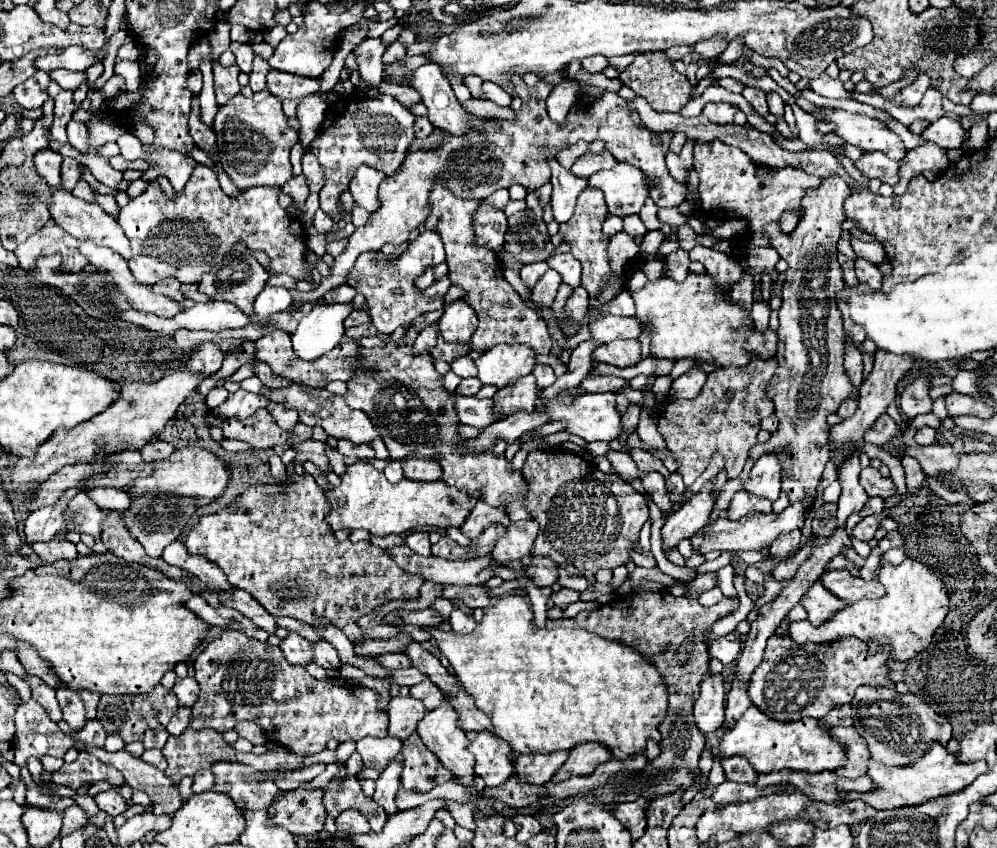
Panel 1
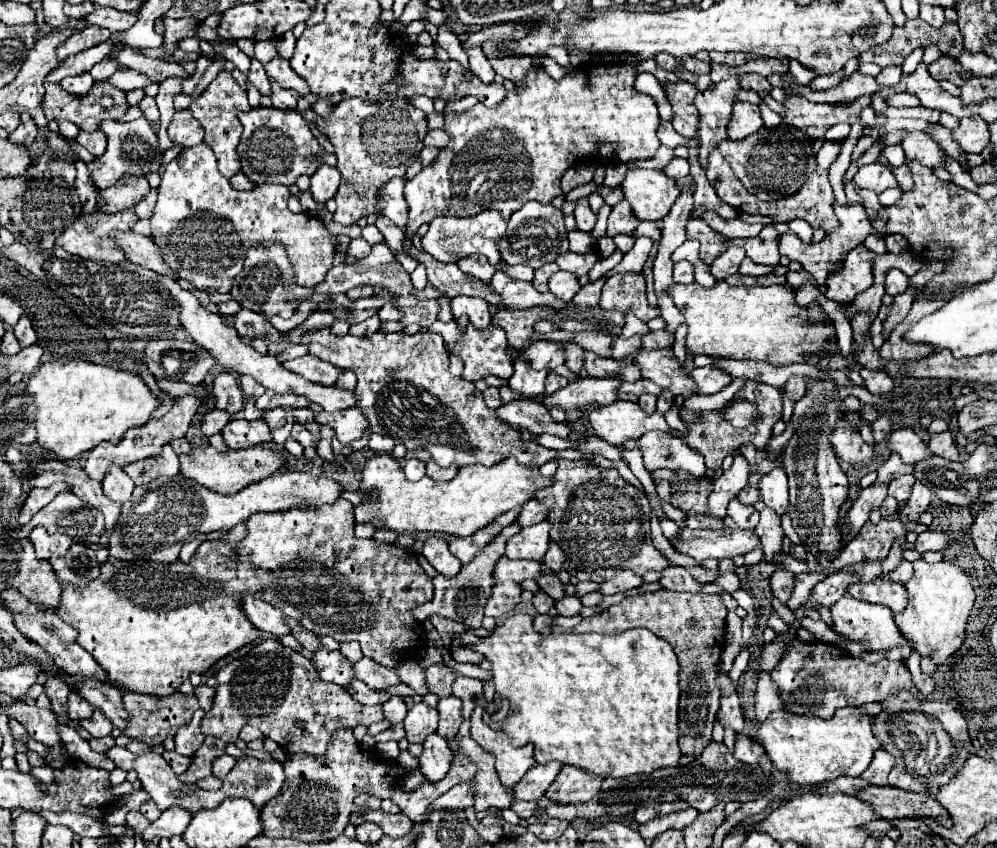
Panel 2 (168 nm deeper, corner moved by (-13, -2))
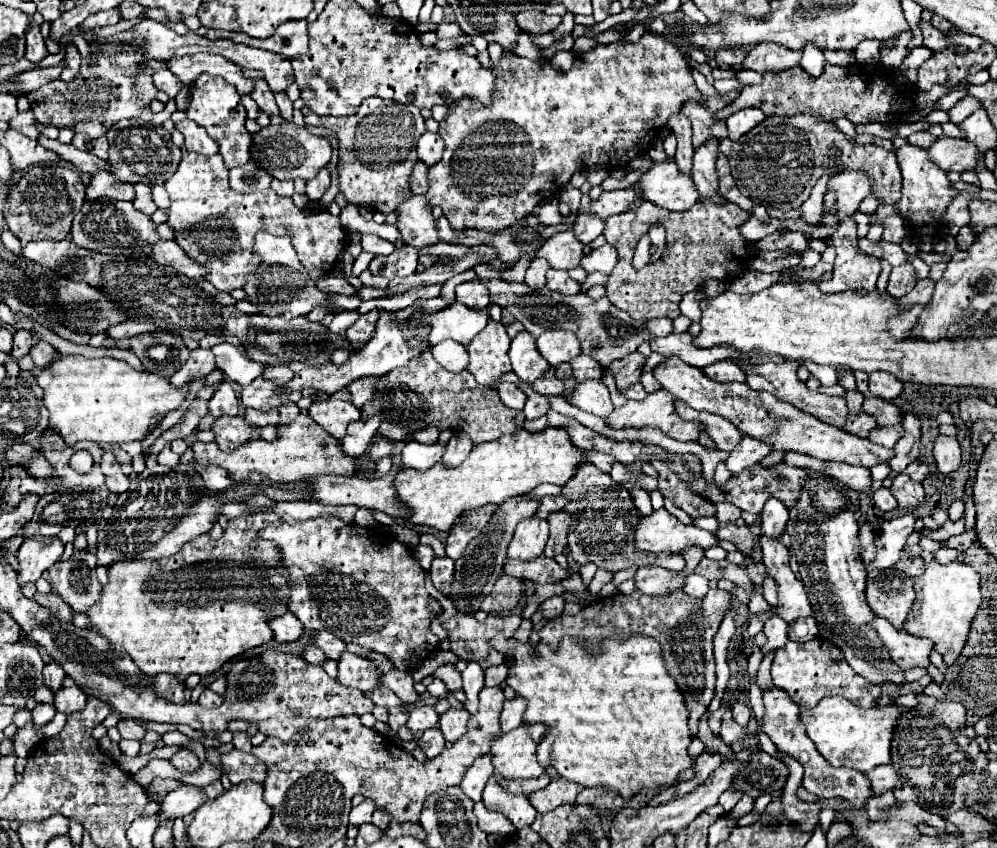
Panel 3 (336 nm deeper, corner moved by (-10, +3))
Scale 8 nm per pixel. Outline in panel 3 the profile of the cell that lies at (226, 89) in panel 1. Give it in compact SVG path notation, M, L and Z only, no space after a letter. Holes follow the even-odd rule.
M201 74L193 86L191 86L191 104L187 108L187 118L201 124L209 136L219 144L219 152L223 156L223 162L227 168L243 166L249 162L249 146L251 146L251 134L245 128L245 106L241 104L239 92L235 86L225 82L223 78Z

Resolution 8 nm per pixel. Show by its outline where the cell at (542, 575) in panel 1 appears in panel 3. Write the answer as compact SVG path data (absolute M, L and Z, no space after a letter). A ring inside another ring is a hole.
M553 512L547 518L547 522L549 522L549 540L545 546L545 556L553 558L553 556L561 554L567 546L569 522L567 522L567 514L563 514L563 512Z

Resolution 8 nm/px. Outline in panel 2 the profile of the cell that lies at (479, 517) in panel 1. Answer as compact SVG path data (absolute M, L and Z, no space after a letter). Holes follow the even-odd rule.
M530 499L522 507L522 513L518 515L518 523L520 523L520 527L528 527L528 525L534 525L538 521L544 521L548 517L548 513L550 513L548 507L540 505L536 499Z

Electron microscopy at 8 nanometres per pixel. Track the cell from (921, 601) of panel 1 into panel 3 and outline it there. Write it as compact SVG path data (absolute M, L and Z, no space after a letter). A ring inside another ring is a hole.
M933 560L925 564L923 576L915 580L915 594L919 598L913 602L903 630L915 636L929 638L935 644L935 650L943 656L943 662L951 666L965 646L971 620L981 604L979 574L963 562L939 564Z

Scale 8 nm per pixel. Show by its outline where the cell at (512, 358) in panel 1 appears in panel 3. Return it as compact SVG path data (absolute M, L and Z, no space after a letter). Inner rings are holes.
M563 330L543 332L537 338L537 350L551 366L557 366L561 362L571 362L581 354L581 346L575 334L567 334Z

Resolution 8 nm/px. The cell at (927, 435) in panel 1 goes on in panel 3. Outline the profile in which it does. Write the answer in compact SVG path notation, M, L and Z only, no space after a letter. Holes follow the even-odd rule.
M937 436L933 446L933 456L937 462L937 470L949 474L961 464L961 448L955 436Z

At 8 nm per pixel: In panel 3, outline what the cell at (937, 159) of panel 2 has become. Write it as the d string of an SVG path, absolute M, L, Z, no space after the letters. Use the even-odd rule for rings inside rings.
M941 136L927 148L927 154L929 154L929 160L937 164L941 170L963 172L963 170L975 168L979 150L975 150L975 146L971 146L971 142L963 138Z

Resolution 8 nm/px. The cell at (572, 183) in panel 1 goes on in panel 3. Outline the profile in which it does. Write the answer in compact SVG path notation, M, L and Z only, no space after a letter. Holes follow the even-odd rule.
M589 196L581 198L581 206L577 210L577 222L575 222L575 236L579 242L589 244L593 242L605 228L605 220L591 212L591 200Z

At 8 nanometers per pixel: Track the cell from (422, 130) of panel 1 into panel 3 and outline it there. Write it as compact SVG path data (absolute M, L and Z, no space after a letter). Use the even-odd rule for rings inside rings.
M425 132L417 142L417 156L427 166L433 166L435 162L439 162L443 150L445 150L445 142L435 132Z

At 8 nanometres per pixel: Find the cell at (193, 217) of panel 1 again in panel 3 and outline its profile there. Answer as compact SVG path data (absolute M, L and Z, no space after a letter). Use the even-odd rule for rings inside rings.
M185 152L175 174L165 182L171 198L167 224L175 232L177 246L207 270L207 282L211 282L219 292L241 288L245 282L243 276L257 262L251 248L253 236L259 230L275 236L289 236L301 264L309 270L309 278L317 280L325 276L327 270L333 270L337 256L343 250L343 238L347 238L337 216L331 216L327 210L317 212L297 208L291 198L281 198L271 188L253 194L239 194L229 188L227 174L229 170L223 166L219 152L213 156Z

